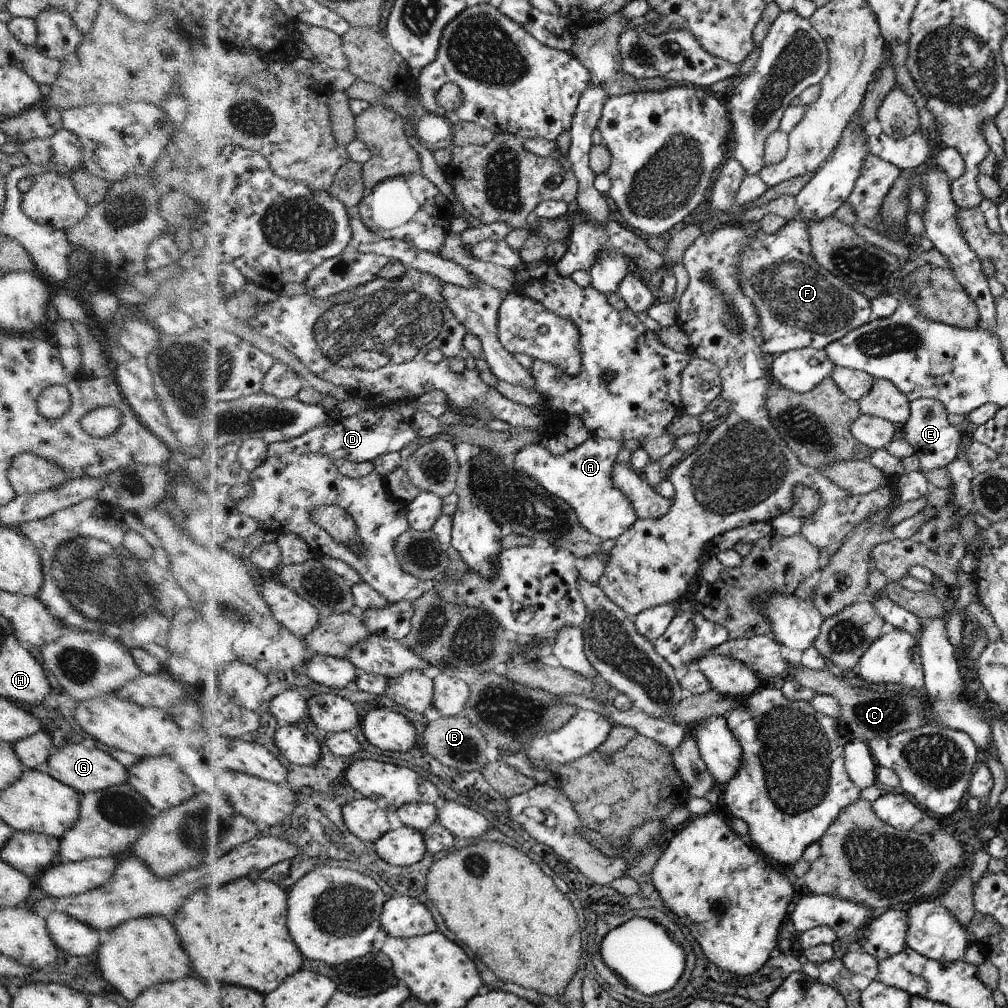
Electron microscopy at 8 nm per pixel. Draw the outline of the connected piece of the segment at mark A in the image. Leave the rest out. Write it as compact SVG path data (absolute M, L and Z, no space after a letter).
M591 435L580 445L570 446L570 449L564 454L552 455L545 447L536 444L526 444L520 452L517 452L511 459L509 459L509 465L513 467L513 470L532 478L536 484L539 484L540 489L544 493L557 496L567 503L578 513L579 522L586 528L588 532L598 536L604 540L612 540L617 538L621 534L624 534L626 530L630 529L632 525L638 520L638 515L635 512L633 503L629 496L625 493L622 494L616 484L613 481L613 475L615 474L614 460L618 456L618 452L623 448L623 441L616 439L603 439Z

